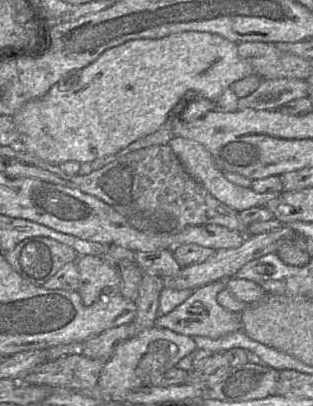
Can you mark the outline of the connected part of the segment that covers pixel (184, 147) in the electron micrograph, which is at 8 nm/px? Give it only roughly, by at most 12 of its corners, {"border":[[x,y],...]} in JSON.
{"border":[[183,137],[168,143],[182,166],[237,212],[279,193],[256,193],[226,179],[210,152]]}

